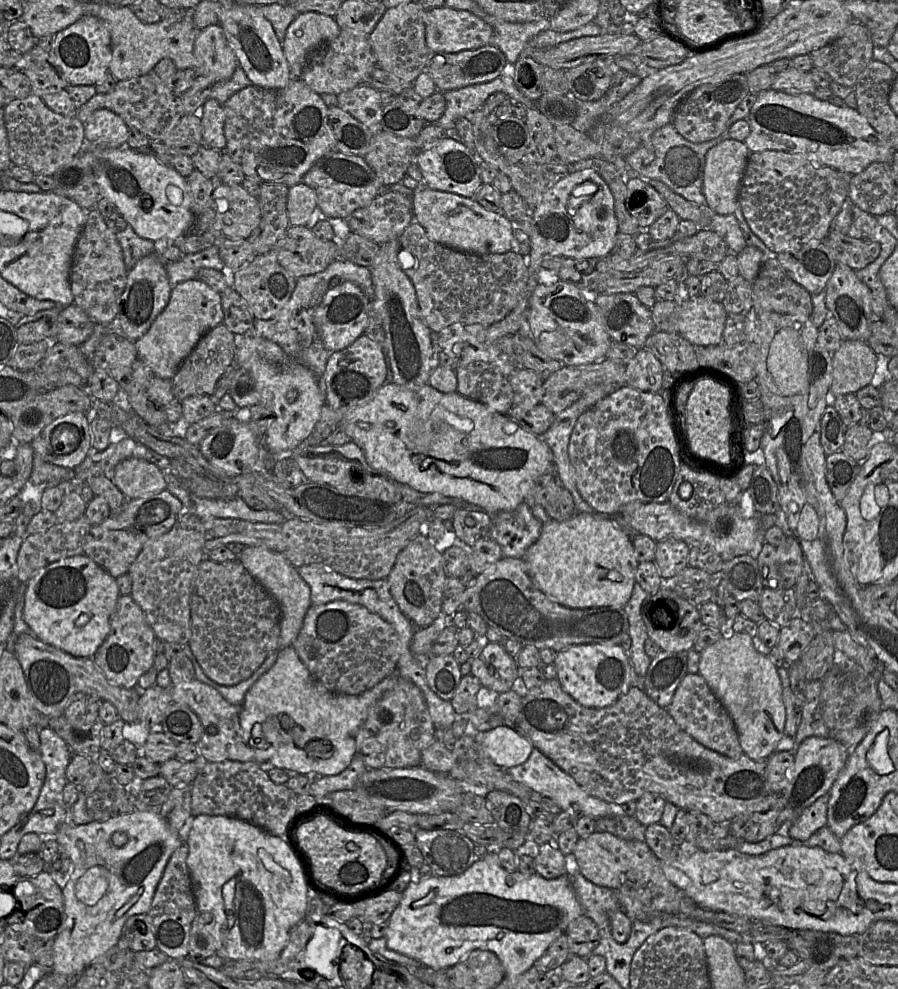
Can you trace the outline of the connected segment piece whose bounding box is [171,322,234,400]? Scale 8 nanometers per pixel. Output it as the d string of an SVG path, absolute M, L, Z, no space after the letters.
M223 322L211 329L195 345L189 356L172 378L174 398L184 400L190 396L209 395L234 360L234 332Z

